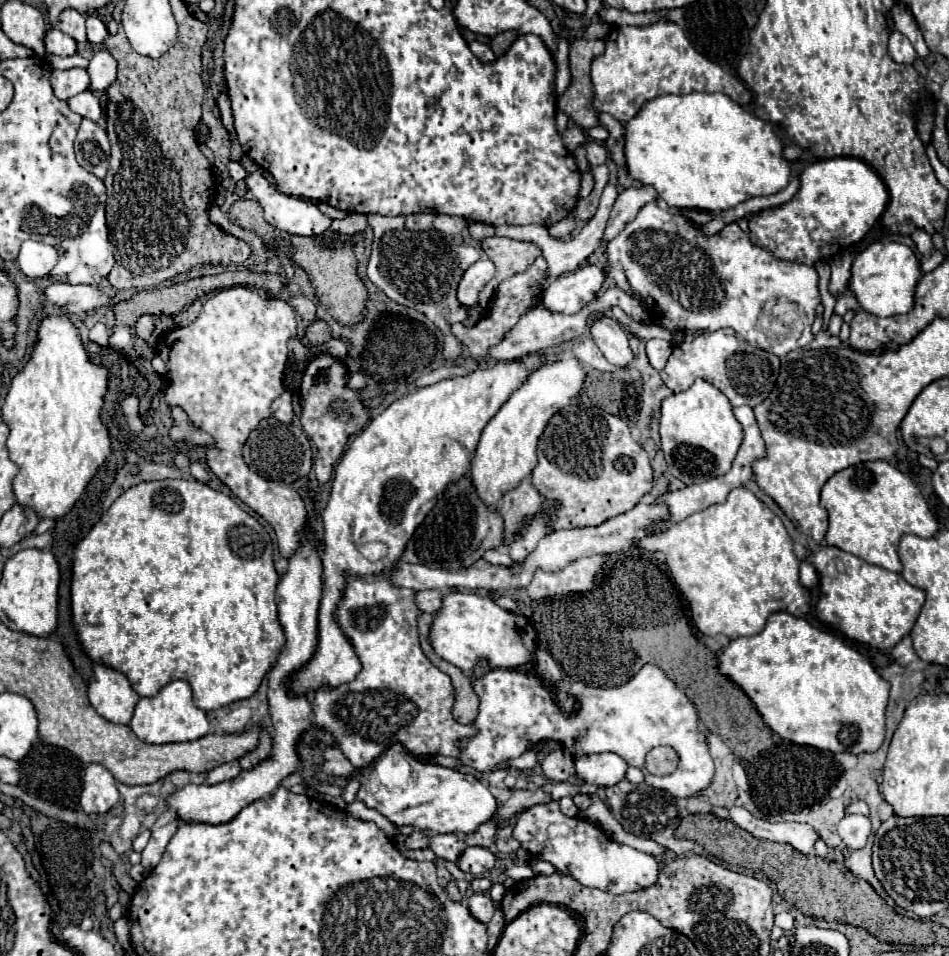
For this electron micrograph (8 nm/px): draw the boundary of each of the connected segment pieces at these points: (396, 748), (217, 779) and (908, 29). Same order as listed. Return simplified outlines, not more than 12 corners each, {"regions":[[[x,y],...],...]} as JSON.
{"regions":[[[401,743],[357,799],[395,825],[475,833],[497,813],[483,781]],[[237,761],[223,763],[207,773],[207,783],[221,783],[239,775]],[[893,5],[893,27],[911,41],[919,57],[929,49],[911,11]]]}

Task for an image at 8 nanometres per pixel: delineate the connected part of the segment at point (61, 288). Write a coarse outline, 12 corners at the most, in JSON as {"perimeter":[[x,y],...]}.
{"perimeter":[[53,283],[47,303],[81,315],[109,303],[101,289]]}

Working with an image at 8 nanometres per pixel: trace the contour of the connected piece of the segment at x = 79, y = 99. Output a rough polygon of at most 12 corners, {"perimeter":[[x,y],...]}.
{"perimeter":[[89,89],[67,99],[73,113],[99,121],[99,99]]}

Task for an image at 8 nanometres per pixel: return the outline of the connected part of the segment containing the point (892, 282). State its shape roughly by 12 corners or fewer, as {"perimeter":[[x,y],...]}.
{"perimeter":[[875,241],[853,259],[863,311],[907,313],[919,263],[907,245]]}

